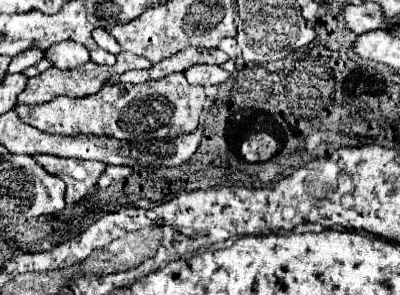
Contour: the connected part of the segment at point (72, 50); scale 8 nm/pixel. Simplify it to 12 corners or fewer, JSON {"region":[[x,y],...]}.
{"region":[[69,39],[55,43],[45,57],[59,69],[89,61],[89,51]]}

